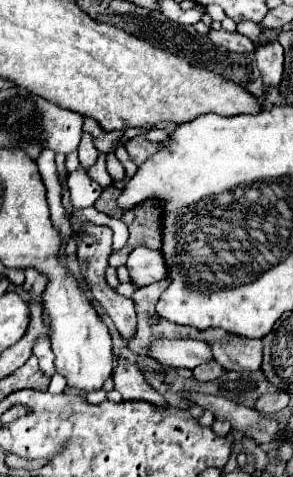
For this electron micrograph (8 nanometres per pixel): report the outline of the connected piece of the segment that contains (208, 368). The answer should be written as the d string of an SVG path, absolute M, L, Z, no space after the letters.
M210 361L210 363L204 363L196 369L192 369L192 377L198 379L198 381L212 381L212 379L218 379L222 371L224 369L216 361Z

